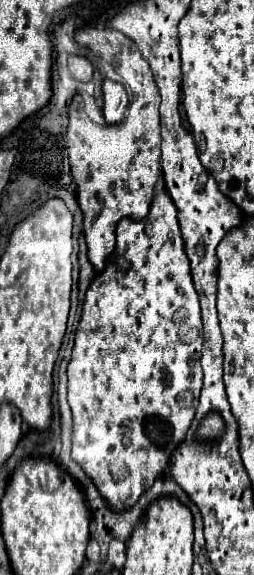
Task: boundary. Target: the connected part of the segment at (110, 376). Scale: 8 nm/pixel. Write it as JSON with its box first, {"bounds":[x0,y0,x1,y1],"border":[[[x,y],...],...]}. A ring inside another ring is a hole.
{"bounds":[67,186,203,510],"border":[[[163,186],[157,188],[155,198],[151,202],[149,214],[141,220],[133,218],[123,218],[117,226],[117,246],[111,258],[107,260],[105,270],[91,282],[85,304],[83,304],[83,314],[81,322],[75,334],[75,346],[73,354],[67,366],[67,376],[69,376],[69,406],[73,410],[73,458],[79,462],[87,478],[97,486],[101,498],[111,506],[111,510],[129,510],[135,506],[139,496],[149,490],[155,482],[155,478],[165,474],[165,468],[169,464],[169,456],[179,446],[191,426],[191,420],[195,418],[195,402],[199,398],[201,386],[203,386],[203,370],[199,364],[201,358],[201,346],[203,346],[203,322],[201,322],[201,310],[199,310],[199,296],[193,288],[191,280],[191,270],[189,270],[189,258],[185,254],[185,244],[179,232],[179,222],[177,222],[177,208],[173,206],[173,200],[169,198],[167,190]]]}

